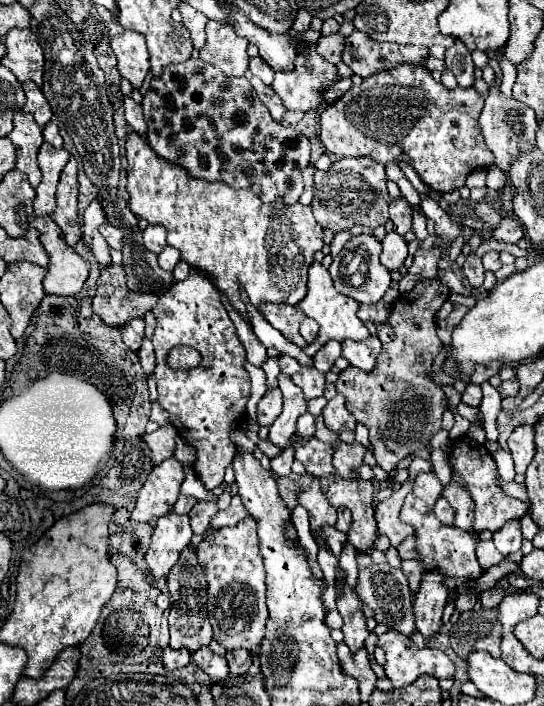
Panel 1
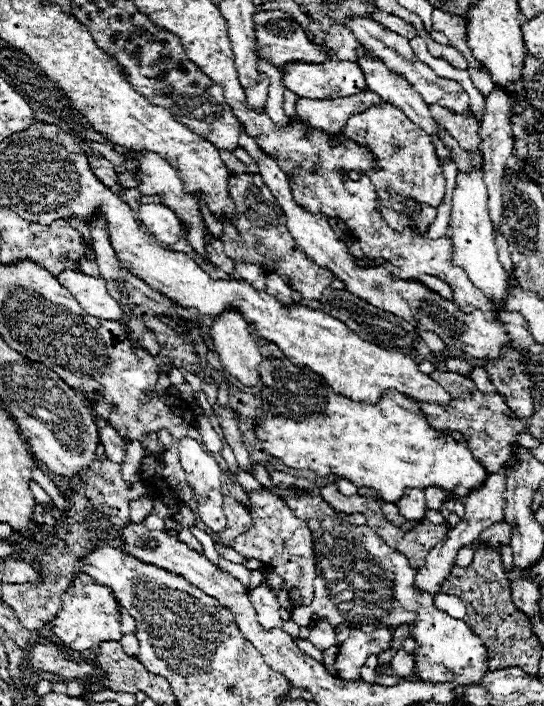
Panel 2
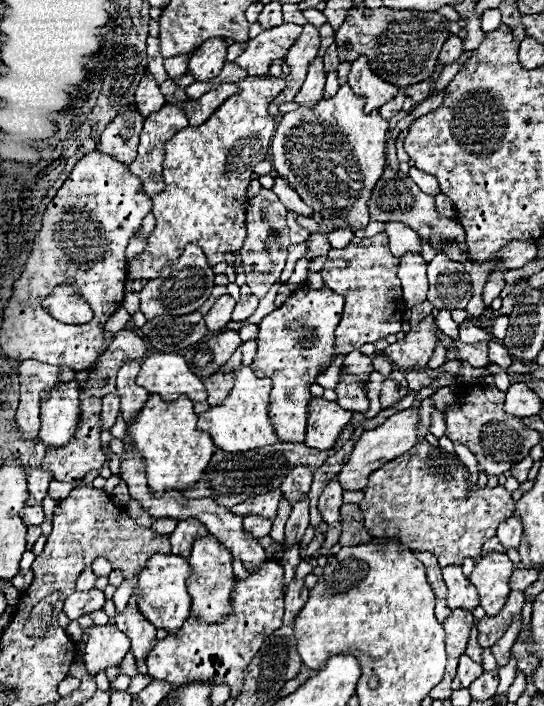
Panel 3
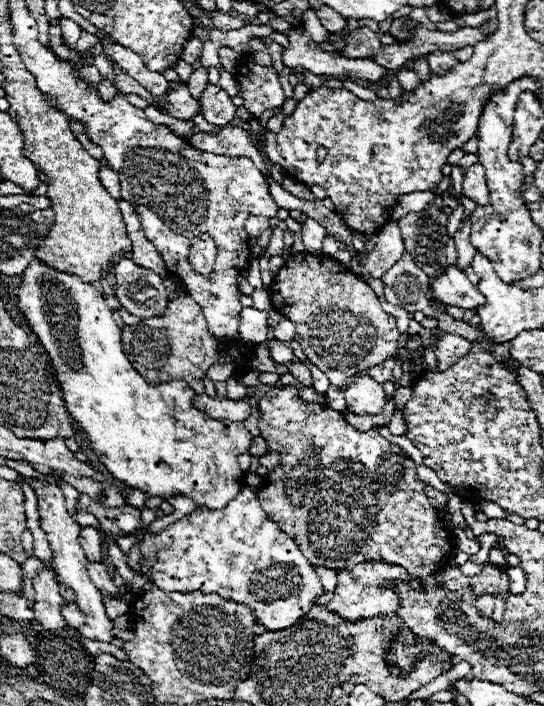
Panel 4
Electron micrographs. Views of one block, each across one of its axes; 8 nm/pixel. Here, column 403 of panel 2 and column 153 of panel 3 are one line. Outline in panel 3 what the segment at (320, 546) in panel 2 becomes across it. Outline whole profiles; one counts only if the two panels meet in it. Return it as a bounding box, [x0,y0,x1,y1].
[132,554,192,632]

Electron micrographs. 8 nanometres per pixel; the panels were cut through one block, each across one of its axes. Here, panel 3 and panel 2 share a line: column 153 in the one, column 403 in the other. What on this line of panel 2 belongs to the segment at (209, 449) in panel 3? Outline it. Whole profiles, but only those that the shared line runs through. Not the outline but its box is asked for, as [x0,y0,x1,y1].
[254,344,486,502]

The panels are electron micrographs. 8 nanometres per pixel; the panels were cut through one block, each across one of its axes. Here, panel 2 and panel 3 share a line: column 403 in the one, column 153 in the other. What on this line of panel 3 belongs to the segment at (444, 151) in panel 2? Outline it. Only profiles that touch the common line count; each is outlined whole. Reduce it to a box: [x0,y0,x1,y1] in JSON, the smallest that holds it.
[134,70,166,116]

